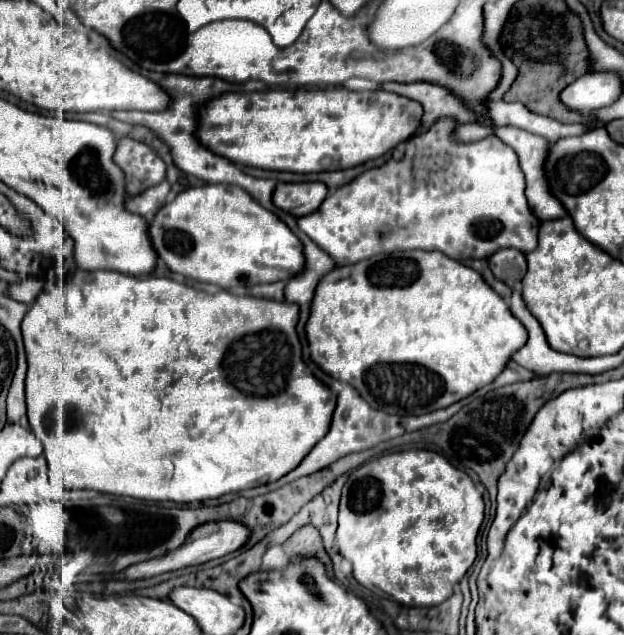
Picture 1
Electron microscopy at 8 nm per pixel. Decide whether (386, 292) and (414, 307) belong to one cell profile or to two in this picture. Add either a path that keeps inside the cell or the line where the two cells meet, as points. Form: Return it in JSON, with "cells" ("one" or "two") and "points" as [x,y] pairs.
{"cells":"one","points":[[400,296]]}

